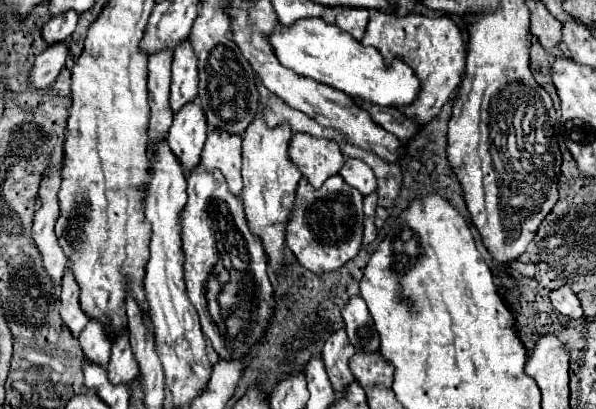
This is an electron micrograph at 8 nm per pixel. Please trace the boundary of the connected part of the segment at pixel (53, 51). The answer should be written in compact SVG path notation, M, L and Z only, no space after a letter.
M64 43L50 45L44 53L40 53L28 71L30 87L38 91L48 89L56 81L60 69L64 67L66 55L68 55L68 47Z

